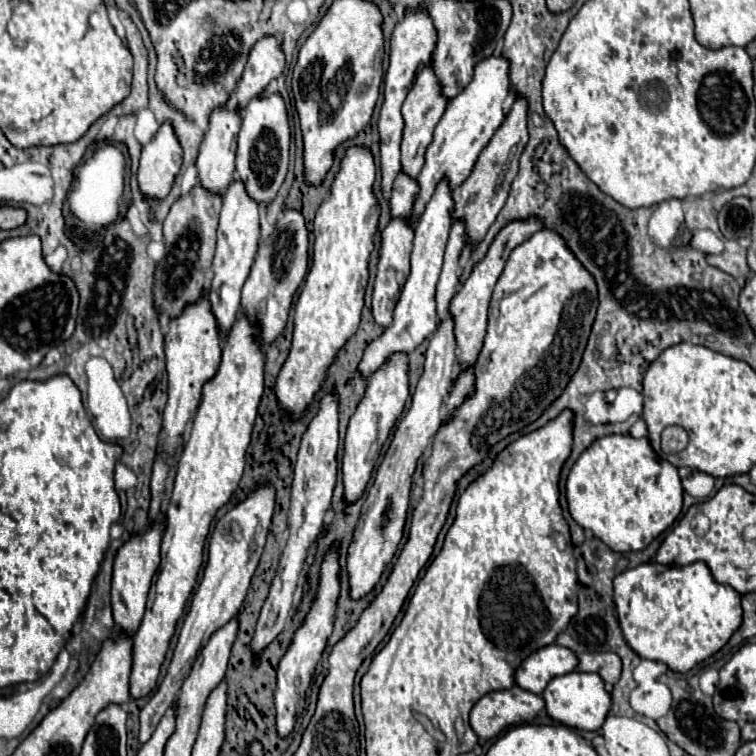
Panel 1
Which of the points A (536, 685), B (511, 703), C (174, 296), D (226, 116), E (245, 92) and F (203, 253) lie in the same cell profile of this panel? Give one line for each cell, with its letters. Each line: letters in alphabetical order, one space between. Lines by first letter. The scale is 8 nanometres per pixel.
A
B
C F
D
E

